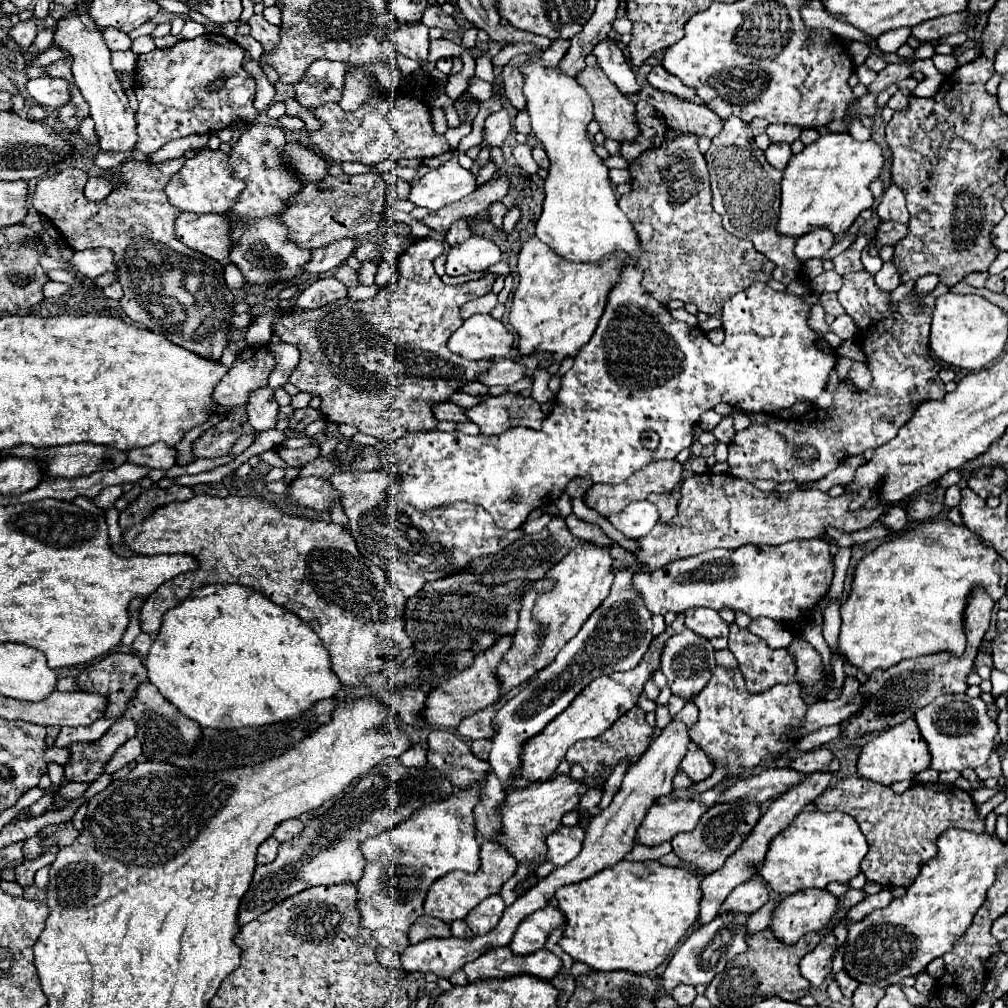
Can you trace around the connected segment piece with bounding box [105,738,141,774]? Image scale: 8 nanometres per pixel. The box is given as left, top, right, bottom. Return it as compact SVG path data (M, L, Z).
M137 738L127 740L127 742L115 752L115 756L111 758L111 764L105 766L105 772L111 772L111 774L113 774L113 772L125 768L125 766L127 766L129 762L133 762L139 754L141 754L141 742L139 742Z

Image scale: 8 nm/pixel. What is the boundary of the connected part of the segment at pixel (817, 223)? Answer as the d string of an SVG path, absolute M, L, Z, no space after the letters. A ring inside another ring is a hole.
M825 134L817 142L791 156L781 180L781 214L777 232L783 236L803 236L815 228L827 228L835 236L849 230L855 218L871 208L869 184L879 178L883 154L873 140L855 142L849 134Z

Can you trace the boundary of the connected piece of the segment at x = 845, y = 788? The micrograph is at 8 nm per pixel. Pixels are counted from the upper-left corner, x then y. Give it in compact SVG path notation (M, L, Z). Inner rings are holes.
M843 776L843 778L833 780L829 784L829 788L821 796L815 798L813 804L815 804L815 810L821 810L821 812L831 812L831 810L847 812L859 822L861 832L865 834L867 844L869 844L869 852L863 858L861 872L865 874L865 878L869 882L875 882L881 886L909 886L915 880L915 876L919 874L921 864L931 860L931 856L935 854L935 848L937 848L935 840L947 828L961 828L961 830L971 830L977 834L985 832L985 822L977 814L977 806L973 804L973 798L965 790L951 786L951 784L941 784L941 782L939 784L931 784L931 782L913 784L903 794L897 794L889 786L881 786L881 784L875 784L865 778Z

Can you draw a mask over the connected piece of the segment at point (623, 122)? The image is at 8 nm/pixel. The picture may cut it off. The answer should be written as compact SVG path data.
M587 66L583 72L579 72L577 82L591 96L595 114L601 114L597 116L601 132L617 142L633 142L639 134L635 122L635 104L617 90L617 86L599 66Z

